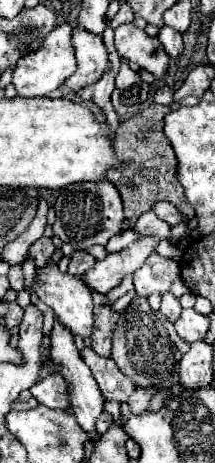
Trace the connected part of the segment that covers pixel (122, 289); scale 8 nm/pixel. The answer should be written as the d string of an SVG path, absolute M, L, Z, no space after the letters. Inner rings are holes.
M127 275L122 282L115 288L113 288L110 292L106 294L109 301L114 302L118 298L124 296L131 290L134 290L133 286L133 277L132 275Z

